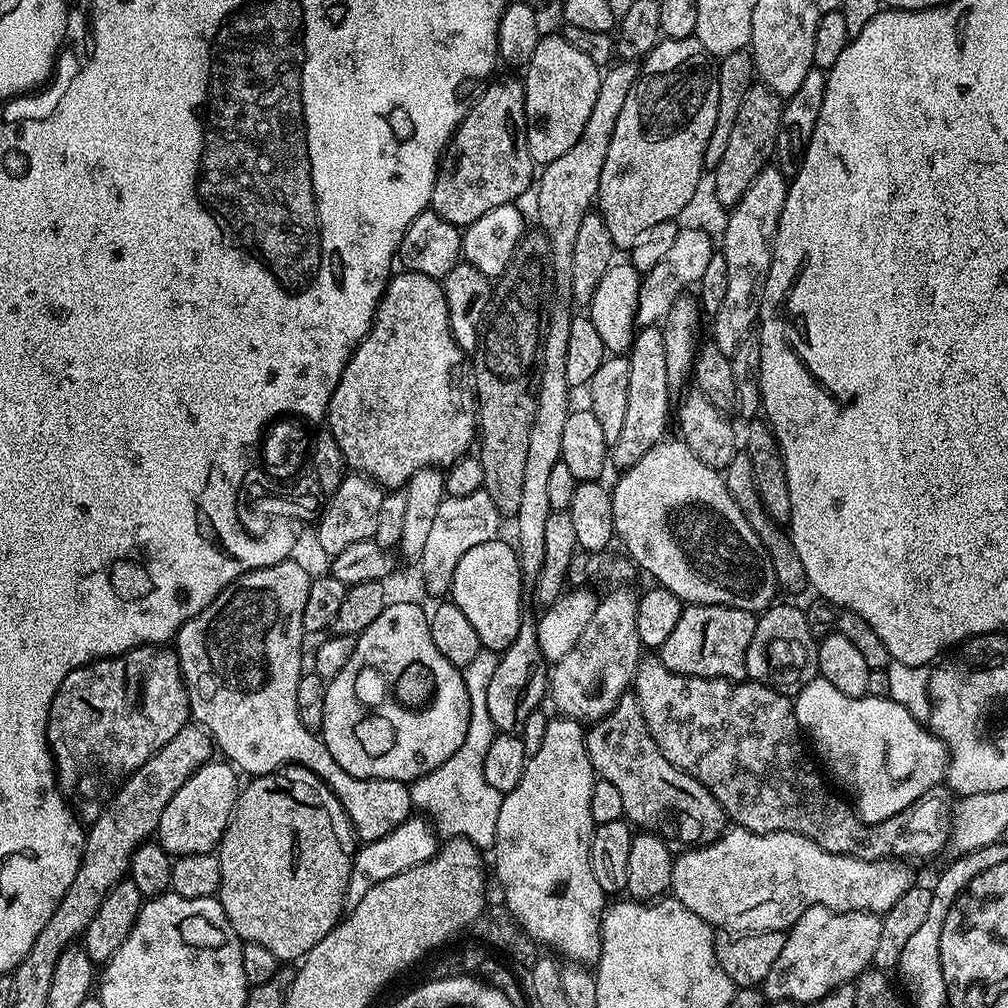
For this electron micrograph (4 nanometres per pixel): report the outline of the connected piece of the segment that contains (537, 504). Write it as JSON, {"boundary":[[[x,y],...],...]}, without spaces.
{"boundary":[[[613,63],[601,75],[598,102],[594,102],[594,110],[590,110],[590,119],[582,130],[582,138],[578,138],[578,142],[574,142],[574,146],[570,146],[570,150],[566,150],[562,158],[554,158],[554,162],[543,165],[541,172],[544,173],[541,176],[539,173],[538,183],[534,188],[536,212],[540,215],[538,228],[548,239],[550,249],[550,268],[554,273],[556,301],[548,314],[544,349],[540,352],[536,413],[534,426],[530,430],[530,450],[526,452],[526,482],[522,486],[522,506],[518,506],[518,514],[514,518],[520,570],[532,582],[539,581],[540,571],[544,565],[546,522],[552,513],[548,480],[554,471],[554,466],[561,463],[562,429],[566,426],[566,418],[570,411],[568,405],[570,389],[566,382],[566,341],[570,339],[570,322],[573,318],[573,313],[568,312],[568,299],[572,295],[574,238],[578,238],[578,225],[582,223],[582,218],[590,211],[596,200],[602,178],[602,166],[606,162],[606,150],[610,150],[610,138],[614,134],[618,114],[622,114],[626,94],[630,94],[632,84],[638,75],[638,69],[632,65],[635,63],[620,63],[624,64]]]}

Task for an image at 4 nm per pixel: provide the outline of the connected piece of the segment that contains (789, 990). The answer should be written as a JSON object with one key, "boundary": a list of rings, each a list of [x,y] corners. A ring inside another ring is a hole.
{"boundary":[[[821,904],[810,906],[787,929],[782,954],[770,966],[762,991],[765,1001],[793,1000],[797,1006],[807,1006],[830,994],[843,984],[869,971],[878,934],[882,934],[881,917],[875,912],[835,912]]]}

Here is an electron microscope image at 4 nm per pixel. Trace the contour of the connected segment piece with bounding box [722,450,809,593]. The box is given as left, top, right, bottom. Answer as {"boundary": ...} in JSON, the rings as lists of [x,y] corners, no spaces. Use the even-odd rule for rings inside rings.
{"boundary":[[[737,450],[734,458],[730,458],[730,462],[723,468],[722,475],[726,482],[726,490],[730,490],[730,498],[734,498],[734,502],[738,502],[738,510],[742,510],[742,514],[746,518],[746,522],[750,522],[754,534],[758,534],[762,546],[766,546],[766,554],[770,554],[777,589],[781,593],[800,592],[803,588],[807,589],[809,582],[806,578],[806,570],[802,566],[802,558],[798,558],[798,550],[794,550],[791,535],[777,524],[775,518],[766,510],[766,506],[754,486],[754,466],[750,466],[747,451]]]}

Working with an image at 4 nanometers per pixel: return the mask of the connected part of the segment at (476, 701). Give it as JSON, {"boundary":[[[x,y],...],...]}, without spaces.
{"boundary":[[[482,650],[478,658],[474,658],[474,662],[470,662],[470,666],[463,669],[466,694],[470,698],[470,718],[466,738],[462,746],[458,746],[458,750],[454,750],[454,754],[450,754],[450,758],[442,762],[442,766],[411,781],[410,784],[413,805],[421,813],[431,817],[437,833],[445,832],[443,834],[445,837],[469,840],[481,850],[491,849],[495,845],[498,810],[502,810],[505,798],[505,793],[494,790],[494,786],[486,782],[486,774],[482,774],[486,750],[490,750],[490,742],[498,734],[490,718],[490,710],[486,708],[486,690],[490,687],[490,678],[494,678],[494,670],[499,661],[497,653]]]}

